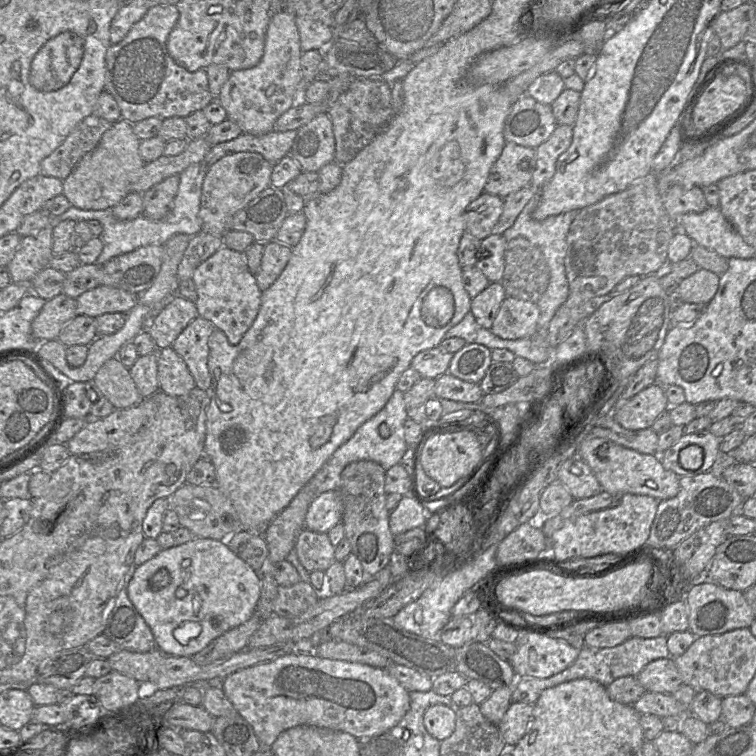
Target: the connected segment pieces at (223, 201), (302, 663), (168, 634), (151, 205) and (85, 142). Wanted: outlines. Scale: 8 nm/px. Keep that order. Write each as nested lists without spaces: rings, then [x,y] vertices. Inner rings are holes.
[[[256,152],[226,155],[209,169],[202,186],[199,217],[202,231],[224,237],[233,216],[271,185],[274,166]]]
[[[293,652],[239,670],[220,682],[237,713],[253,728],[261,745],[272,746],[285,730],[310,725],[351,734],[360,741],[389,732],[410,708],[409,691],[386,669]]]
[[[194,537],[181,545],[161,549],[153,558],[136,567],[127,587],[128,598],[150,628],[156,647],[174,657],[192,657],[225,632],[245,623],[256,612],[261,595],[261,577],[239,558],[225,540]],[[161,568],[169,571],[171,582],[159,591],[150,587],[151,577]]]
[[[180,174],[173,175],[143,193],[142,215],[150,220],[162,220],[173,209],[180,183]]]
[[[94,114],[76,126],[50,155],[40,163],[40,174],[62,181],[73,171],[78,162],[96,148],[103,134],[114,124]]]

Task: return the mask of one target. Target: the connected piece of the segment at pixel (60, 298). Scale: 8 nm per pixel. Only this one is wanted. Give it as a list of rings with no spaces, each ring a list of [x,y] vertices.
[[[63,293],[46,300],[32,322],[32,333],[39,342],[57,340],[62,329],[77,315],[76,299]]]

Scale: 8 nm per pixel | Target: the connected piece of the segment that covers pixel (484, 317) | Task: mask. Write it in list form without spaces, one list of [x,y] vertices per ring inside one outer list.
[[[490,282],[486,289],[472,298],[471,312],[481,327],[491,329],[506,297],[507,295],[501,282]]]

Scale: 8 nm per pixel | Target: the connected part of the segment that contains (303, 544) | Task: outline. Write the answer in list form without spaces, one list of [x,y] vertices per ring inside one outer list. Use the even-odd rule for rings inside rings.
[[[304,528],[297,537],[295,550],[299,561],[309,572],[326,571],[335,560],[335,546],[328,533]]]

